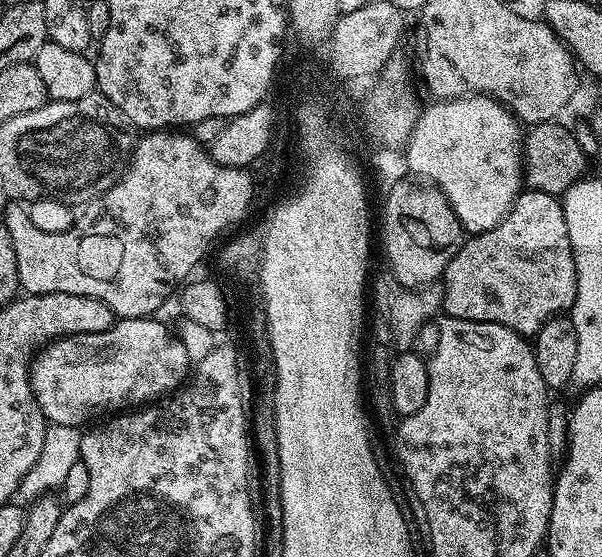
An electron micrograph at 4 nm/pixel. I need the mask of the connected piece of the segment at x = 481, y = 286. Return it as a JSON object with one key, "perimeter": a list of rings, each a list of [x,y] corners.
{"perimeter":[[[523,189],[516,194],[515,204],[511,206],[506,217],[501,222],[496,223],[493,229],[489,229],[480,235],[470,236],[464,242],[463,248],[453,257],[453,261],[449,261],[447,268],[443,270],[441,276],[441,284],[443,283],[443,307],[448,316],[452,319],[468,319],[469,321],[477,321],[478,323],[496,323],[497,325],[505,325],[509,329],[513,329],[517,334],[524,337],[534,337],[541,329],[541,325],[545,325],[549,320],[562,316],[564,313],[570,312],[572,305],[575,303],[575,294],[577,293],[577,277],[575,276],[575,258],[573,257],[573,249],[569,241],[569,225],[565,225],[565,213],[563,212],[562,202],[556,196],[549,193],[541,193],[540,191],[532,191]]]}

